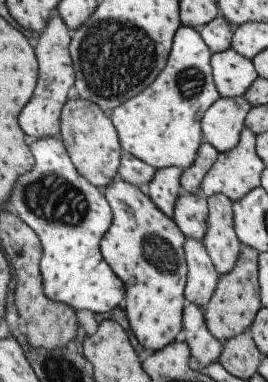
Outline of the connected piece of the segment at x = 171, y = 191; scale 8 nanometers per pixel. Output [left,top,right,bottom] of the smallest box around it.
[145,166,183,218]

